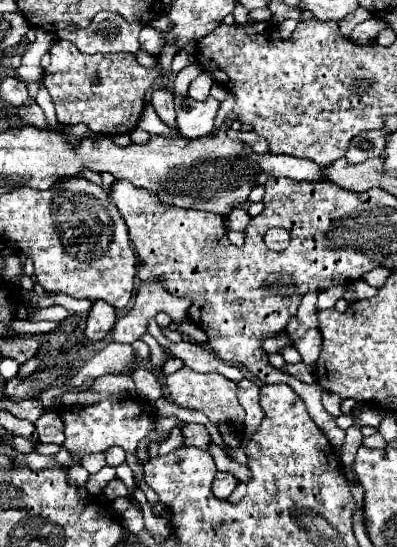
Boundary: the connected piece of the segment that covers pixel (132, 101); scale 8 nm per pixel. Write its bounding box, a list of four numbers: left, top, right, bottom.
[44,41,162,135]

